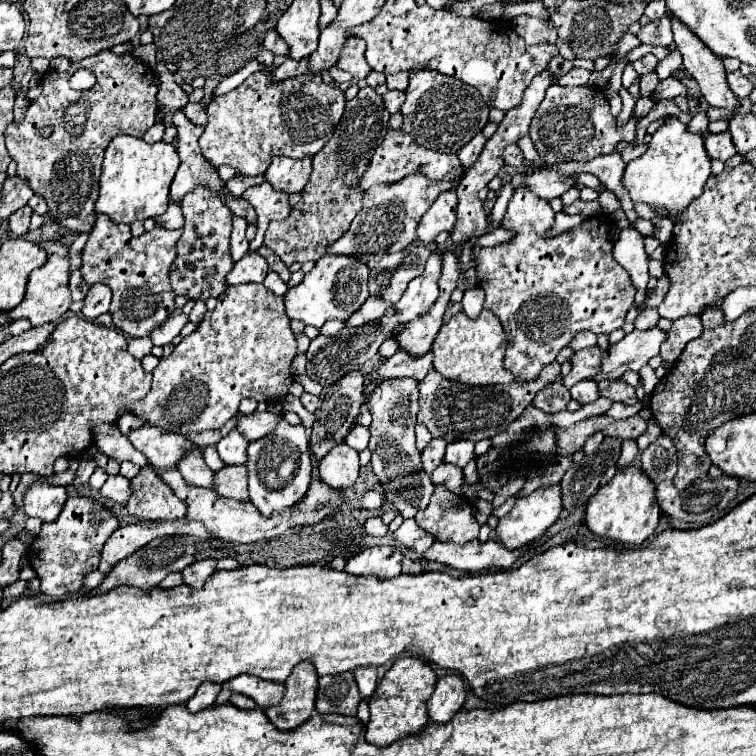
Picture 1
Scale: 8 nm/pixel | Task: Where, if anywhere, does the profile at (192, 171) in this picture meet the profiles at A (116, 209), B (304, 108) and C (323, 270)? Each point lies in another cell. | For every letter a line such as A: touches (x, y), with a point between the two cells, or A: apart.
A: touches (175, 173)
B: touches (202, 152)
C: apart

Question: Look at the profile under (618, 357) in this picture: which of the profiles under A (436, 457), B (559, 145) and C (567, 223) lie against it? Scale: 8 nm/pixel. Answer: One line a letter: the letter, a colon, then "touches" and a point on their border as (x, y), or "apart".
A: apart
B: apart
C: apart

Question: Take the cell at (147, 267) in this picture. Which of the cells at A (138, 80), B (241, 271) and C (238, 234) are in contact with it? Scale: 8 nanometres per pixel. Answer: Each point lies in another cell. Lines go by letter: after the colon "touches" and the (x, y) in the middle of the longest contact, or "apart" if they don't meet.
A: touches (93, 223)
B: apart
C: apart

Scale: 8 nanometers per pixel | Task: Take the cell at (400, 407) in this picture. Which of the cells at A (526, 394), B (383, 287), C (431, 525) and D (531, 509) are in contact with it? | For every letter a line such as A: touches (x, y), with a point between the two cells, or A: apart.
A: touches (417, 402)
B: apart
C: touches (428, 502)
D: apart

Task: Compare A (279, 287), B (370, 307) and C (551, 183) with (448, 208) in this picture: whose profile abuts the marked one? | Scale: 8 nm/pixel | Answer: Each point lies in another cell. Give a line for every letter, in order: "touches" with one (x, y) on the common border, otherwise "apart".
A: apart
B: apart
C: apart

